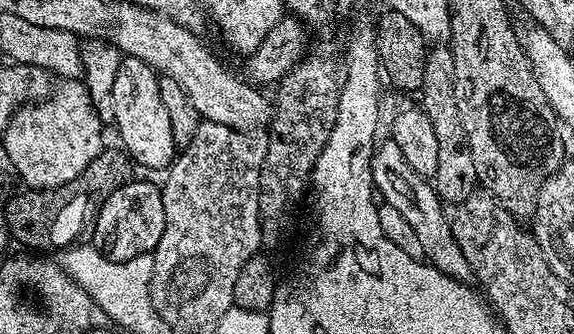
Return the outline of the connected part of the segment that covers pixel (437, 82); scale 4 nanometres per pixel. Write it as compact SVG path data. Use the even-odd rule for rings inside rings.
M435 45L428 50L422 95L421 109L433 121L433 133L437 137L437 173L433 176L433 186L444 204L454 205L475 194L479 179L467 144L465 125L461 125L461 109L457 109L455 53L450 46Z

